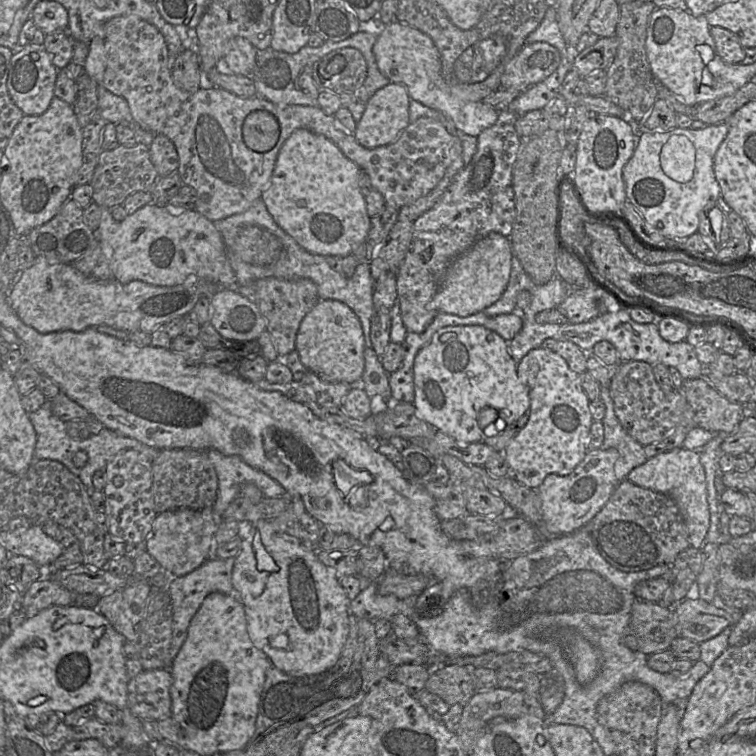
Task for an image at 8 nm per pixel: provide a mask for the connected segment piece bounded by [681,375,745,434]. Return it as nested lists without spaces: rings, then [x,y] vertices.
[[[702,375],[702,378],[684,379],[681,391],[694,411],[695,423],[700,428],[712,433],[724,432],[730,434],[745,418],[742,405],[730,402],[718,393],[706,375]]]

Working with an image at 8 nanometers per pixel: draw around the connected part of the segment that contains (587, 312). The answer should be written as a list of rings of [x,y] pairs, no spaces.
[[[590,283],[587,288],[579,288],[569,295],[556,309],[568,319],[570,324],[588,322],[600,315],[600,299],[606,293],[618,304],[606,288]]]

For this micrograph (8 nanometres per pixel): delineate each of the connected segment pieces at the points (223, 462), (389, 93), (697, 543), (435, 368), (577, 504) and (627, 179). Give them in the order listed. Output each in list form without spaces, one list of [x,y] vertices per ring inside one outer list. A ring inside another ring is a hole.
[[[217,450],[206,452],[218,477],[217,497],[212,506],[218,520],[247,483],[256,485],[264,498],[279,498],[285,494],[286,490],[276,480],[251,467],[238,456],[224,455]]]
[[[390,82],[367,101],[365,111],[353,133],[366,148],[394,142],[410,123],[410,97],[404,85]]]
[[[684,447],[668,450],[634,468],[628,474],[627,480],[672,498],[685,524],[689,546],[696,549],[703,546],[710,525],[710,514],[705,471],[700,462],[699,452]]]
[[[448,326],[433,334],[428,345],[423,347],[414,361],[414,406],[419,416],[458,443],[483,442],[483,430],[478,424],[478,414],[485,407],[498,411],[499,418],[515,424],[527,411],[530,412],[528,389],[517,373],[517,364],[512,358],[508,343],[496,332],[481,326]]]
[[[615,448],[589,450],[567,476],[549,474],[537,489],[543,518],[550,532],[565,535],[588,523],[607,503],[619,481],[614,468],[619,458]]]
[[[723,122],[698,130],[676,127],[669,131],[647,131],[640,136],[632,157],[623,169],[626,197],[643,215],[646,222],[664,236],[687,240],[698,232],[702,213],[716,206],[717,200],[721,197],[721,187],[715,177],[714,158],[728,131],[728,124]],[[674,134],[688,137],[696,149],[694,176],[687,183],[670,179],[661,168],[661,149]]]

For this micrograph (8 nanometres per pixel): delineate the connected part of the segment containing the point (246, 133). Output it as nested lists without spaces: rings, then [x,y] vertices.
[[[266,110],[248,114],[242,126],[244,143],[256,152],[267,152],[277,143],[280,126],[276,117]]]

